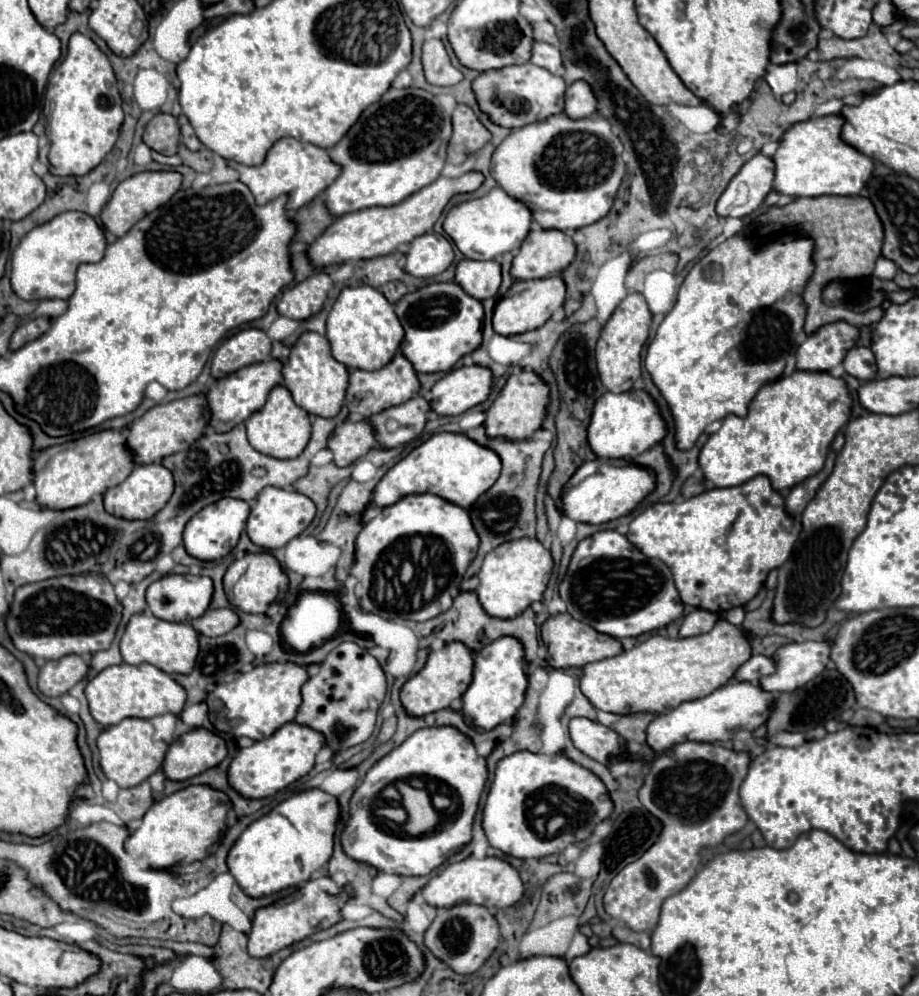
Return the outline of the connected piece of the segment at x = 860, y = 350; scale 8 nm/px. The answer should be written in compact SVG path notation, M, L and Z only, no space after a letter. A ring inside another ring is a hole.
M850 347L844 355L842 367L846 367L846 373L854 375L860 381L868 381L876 377L876 363L874 355L868 347Z

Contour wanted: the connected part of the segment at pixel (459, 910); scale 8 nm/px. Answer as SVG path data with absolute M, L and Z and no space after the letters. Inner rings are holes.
M462 903L456 907L448 907L448 909L438 909L436 919L430 923L428 933L424 935L424 945L434 953L436 959L440 959L454 973L472 975L486 963L486 959L496 949L498 923L494 915L490 913L490 909L482 905Z

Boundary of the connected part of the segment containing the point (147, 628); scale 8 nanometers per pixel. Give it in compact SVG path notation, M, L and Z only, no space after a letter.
M150 613L132 615L120 639L120 653L124 663L150 663L164 673L190 673L198 655L198 633L188 623L168 623Z

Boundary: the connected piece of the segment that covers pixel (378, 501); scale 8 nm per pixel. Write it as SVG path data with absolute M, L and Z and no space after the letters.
M438 433L424 441L420 447L412 449L404 459L400 459L388 473L378 481L370 507L388 507L410 493L434 493L458 507L468 509L482 493L486 493L500 475L500 457L474 443L460 433Z

